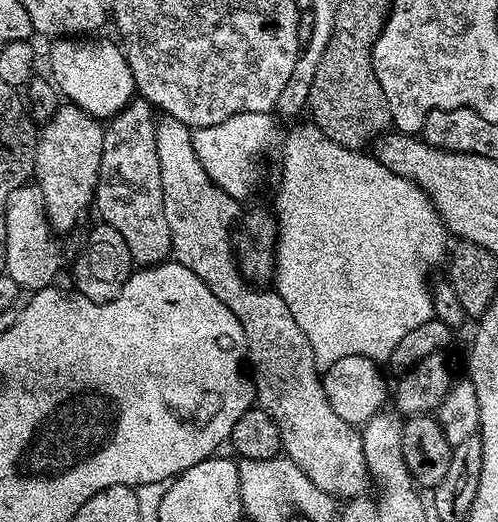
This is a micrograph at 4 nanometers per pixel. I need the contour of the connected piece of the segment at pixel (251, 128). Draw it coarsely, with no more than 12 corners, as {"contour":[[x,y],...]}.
{"contour":[[269,112],[193,130],[202,169],[237,201],[280,139]]}

